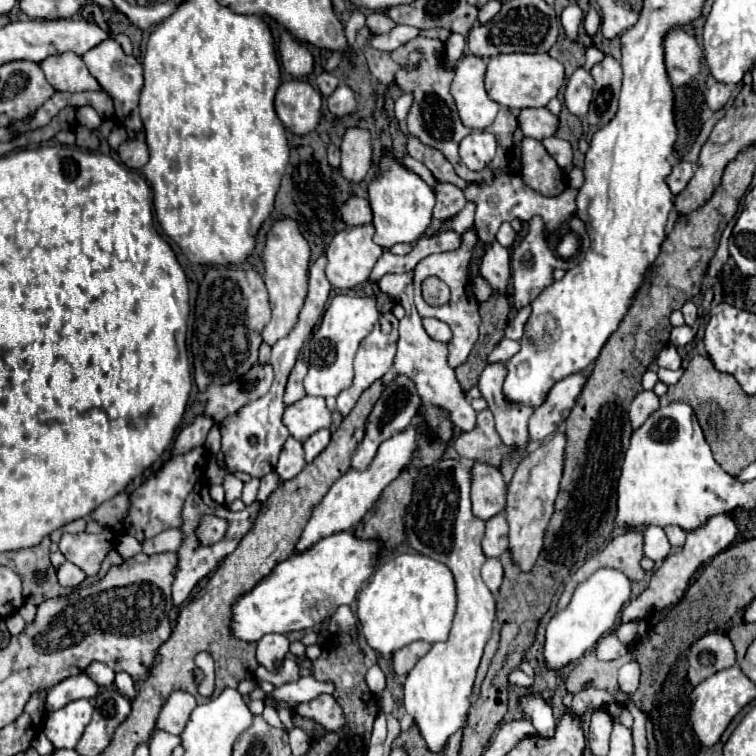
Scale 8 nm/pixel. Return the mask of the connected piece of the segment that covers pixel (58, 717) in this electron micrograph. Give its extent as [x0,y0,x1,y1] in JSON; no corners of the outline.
[44,700,92,748]

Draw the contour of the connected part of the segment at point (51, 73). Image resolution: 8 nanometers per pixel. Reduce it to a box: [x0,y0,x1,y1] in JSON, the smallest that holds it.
[40,52,102,92]

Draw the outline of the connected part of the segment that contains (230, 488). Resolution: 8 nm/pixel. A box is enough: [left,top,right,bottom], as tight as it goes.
[222,474,242,504]

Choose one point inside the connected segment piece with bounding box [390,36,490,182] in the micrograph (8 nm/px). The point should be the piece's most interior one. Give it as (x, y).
(440, 128)

